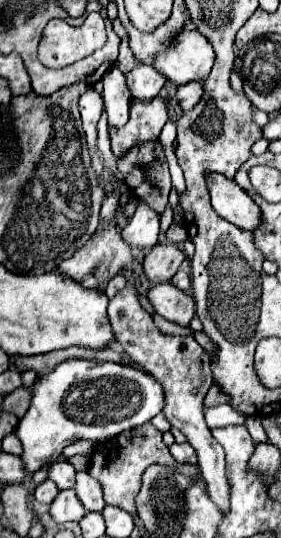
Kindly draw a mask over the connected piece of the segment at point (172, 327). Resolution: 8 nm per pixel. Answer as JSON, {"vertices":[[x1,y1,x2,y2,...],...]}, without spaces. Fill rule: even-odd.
{"vertices":[[157,313,152,315,153,321,157,328,162,333,172,334,172,335,180,335,180,336,188,336,191,335,191,329,188,327,182,327,175,323,169,322,167,319,158,315]]}

